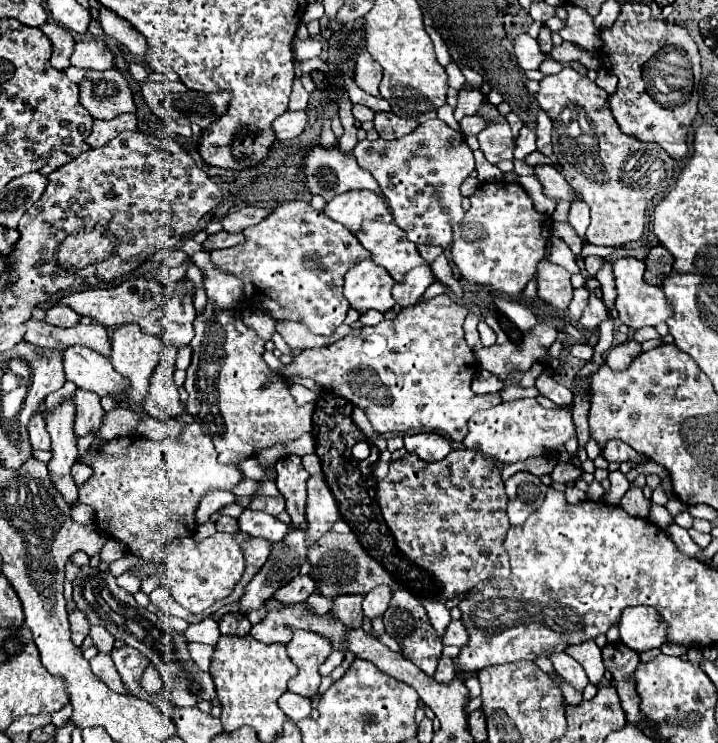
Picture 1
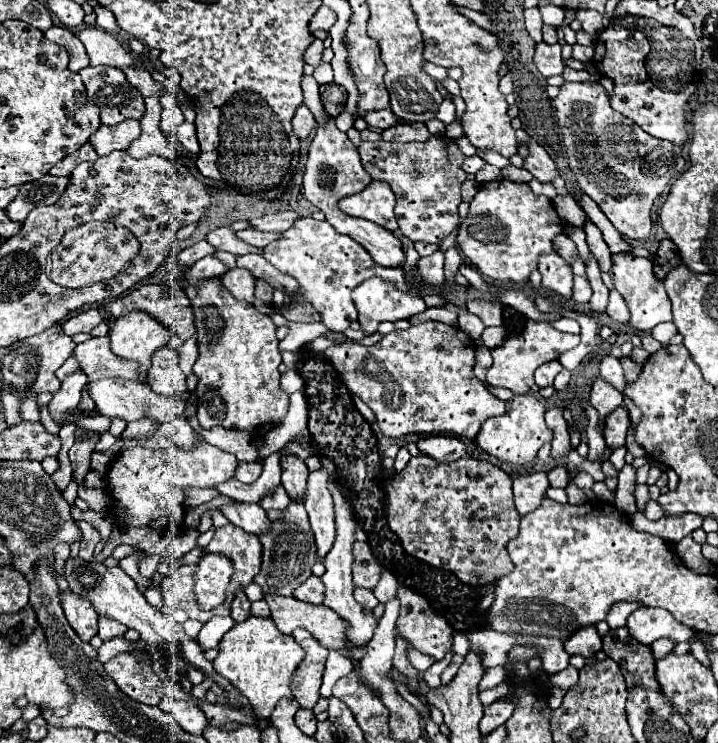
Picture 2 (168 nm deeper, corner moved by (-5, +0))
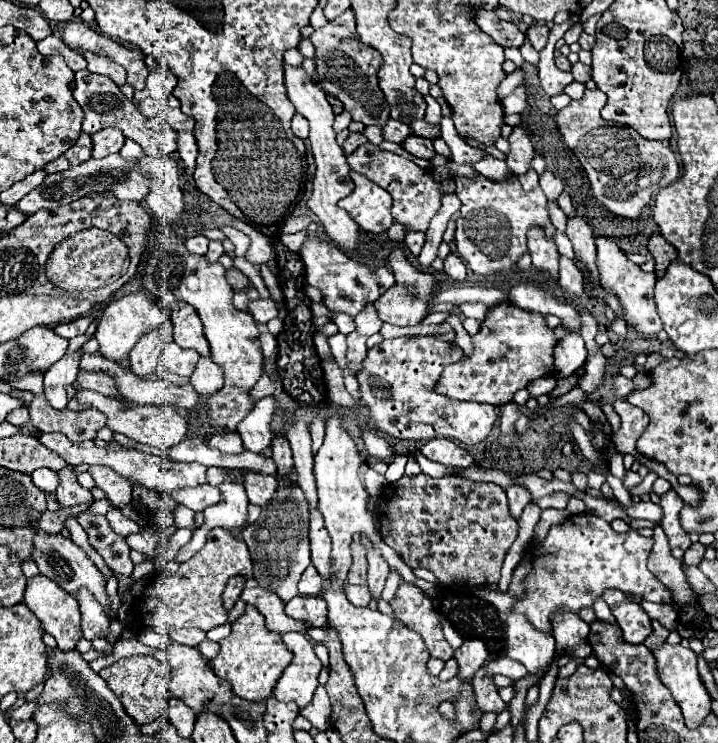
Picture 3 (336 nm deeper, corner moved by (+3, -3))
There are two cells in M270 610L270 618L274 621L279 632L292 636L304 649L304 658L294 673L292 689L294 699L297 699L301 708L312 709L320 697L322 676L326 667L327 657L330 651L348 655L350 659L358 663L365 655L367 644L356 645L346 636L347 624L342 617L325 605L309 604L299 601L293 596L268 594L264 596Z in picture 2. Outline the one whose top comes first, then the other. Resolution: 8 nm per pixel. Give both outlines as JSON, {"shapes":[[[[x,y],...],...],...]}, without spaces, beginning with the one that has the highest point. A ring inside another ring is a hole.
{"shapes":[[[[268,594],[264,596],[270,610],[270,618],[274,621],[279,632],[283,635],[292,636],[293,631],[303,628],[321,644],[322,647],[330,651],[340,652],[348,655],[350,659],[358,663],[365,655],[367,644],[356,645],[346,636],[347,624],[342,617],[325,605],[309,604],[306,601],[299,601],[293,596],[282,596],[278,594]]],[[[298,628],[293,631],[293,639],[304,649],[304,658],[294,673],[292,689],[294,699],[301,708],[312,709],[320,697],[322,676],[326,667],[329,650],[322,647],[309,631]]]]}

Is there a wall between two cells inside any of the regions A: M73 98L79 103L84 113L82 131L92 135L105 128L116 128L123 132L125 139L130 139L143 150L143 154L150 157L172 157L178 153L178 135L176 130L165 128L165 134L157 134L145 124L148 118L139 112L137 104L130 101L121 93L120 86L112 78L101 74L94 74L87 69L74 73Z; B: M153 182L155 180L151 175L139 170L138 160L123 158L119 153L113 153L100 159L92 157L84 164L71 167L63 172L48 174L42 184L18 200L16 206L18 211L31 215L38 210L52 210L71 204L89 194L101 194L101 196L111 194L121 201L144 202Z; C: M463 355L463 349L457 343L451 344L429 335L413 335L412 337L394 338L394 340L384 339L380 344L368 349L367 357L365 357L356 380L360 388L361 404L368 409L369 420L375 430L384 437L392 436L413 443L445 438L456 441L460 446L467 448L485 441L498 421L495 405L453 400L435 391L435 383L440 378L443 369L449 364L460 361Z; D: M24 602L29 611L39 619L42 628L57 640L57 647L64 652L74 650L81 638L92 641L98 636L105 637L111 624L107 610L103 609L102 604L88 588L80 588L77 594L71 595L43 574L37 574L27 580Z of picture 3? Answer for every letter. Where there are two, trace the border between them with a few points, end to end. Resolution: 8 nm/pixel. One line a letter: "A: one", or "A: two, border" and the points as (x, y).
A: one
B: one
C: one
D: two, border (74, 594), (80, 613), (82, 637)

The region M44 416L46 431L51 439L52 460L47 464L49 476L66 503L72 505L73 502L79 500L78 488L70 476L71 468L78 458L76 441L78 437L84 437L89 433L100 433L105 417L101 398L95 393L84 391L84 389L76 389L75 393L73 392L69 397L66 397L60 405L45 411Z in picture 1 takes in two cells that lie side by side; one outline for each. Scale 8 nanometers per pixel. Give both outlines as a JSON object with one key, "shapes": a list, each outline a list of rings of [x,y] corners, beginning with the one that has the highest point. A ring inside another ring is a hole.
{"shapes":[[[[76,389],[73,403],[76,406],[74,436],[78,438],[89,433],[99,434],[105,417],[101,398],[95,393],[84,391],[84,389]]],[[[74,394],[44,413],[46,431],[51,439],[52,460],[47,464],[49,476],[66,503],[71,505],[79,500],[78,488],[70,476],[71,468],[78,458],[77,437],[73,431],[76,418]]]]}

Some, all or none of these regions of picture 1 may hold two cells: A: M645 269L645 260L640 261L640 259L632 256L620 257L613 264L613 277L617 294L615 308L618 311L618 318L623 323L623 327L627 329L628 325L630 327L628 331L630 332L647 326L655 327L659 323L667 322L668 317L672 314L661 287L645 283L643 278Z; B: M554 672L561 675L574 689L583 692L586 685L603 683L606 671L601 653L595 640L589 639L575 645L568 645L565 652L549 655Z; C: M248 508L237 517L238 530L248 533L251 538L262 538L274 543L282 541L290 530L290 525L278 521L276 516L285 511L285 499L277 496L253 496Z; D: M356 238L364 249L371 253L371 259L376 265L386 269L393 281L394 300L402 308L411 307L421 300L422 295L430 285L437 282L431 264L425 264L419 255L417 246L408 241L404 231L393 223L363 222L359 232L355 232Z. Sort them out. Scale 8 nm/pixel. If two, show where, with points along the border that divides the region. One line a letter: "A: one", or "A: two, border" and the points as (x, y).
A: one
B: two, border (564, 652), (582, 667), (589, 681)
C: two, border (248, 508), (260, 510), (275, 517)
D: two, border (424, 264), (417, 264), (400, 281), (395, 282)

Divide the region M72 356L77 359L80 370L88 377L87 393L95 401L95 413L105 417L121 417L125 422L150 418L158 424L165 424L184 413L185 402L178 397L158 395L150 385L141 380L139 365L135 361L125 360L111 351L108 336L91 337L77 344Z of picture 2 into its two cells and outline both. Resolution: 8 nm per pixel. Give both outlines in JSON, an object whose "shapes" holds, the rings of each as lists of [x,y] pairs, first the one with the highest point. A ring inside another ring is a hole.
{"shapes":[[[[108,336],[91,337],[84,343],[77,344],[72,356],[77,359],[80,370],[88,377],[88,382],[109,377],[121,377],[130,381],[142,381],[138,372],[139,365],[135,361],[125,360],[111,351]]],[[[109,377],[87,383],[87,393],[95,401],[95,413],[105,417],[121,417],[125,422],[150,418],[158,424],[165,424],[184,413],[185,402],[178,397],[158,395],[144,380],[130,381],[121,377]]]]}

